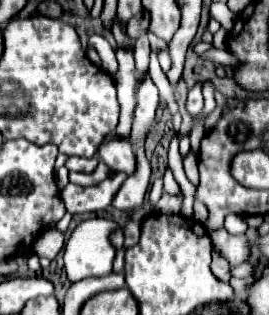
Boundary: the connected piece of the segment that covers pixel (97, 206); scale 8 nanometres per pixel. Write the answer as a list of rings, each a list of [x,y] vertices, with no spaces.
[[[113,172],[109,178],[105,178],[103,182],[95,184],[95,186],[77,186],[77,184],[69,184],[61,196],[65,200],[65,208],[71,214],[85,214],[85,212],[101,212],[105,210],[113,196],[117,194],[119,186],[123,184],[123,180],[127,178],[127,174],[117,174]]]

